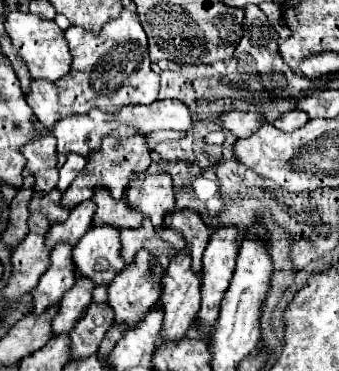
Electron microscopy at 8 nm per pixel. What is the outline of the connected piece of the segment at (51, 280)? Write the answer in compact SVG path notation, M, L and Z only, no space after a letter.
M59 243L59 247L51 251L51 265L31 291L33 313L41 315L45 309L57 305L73 285L75 275L71 275L71 247L67 247L67 243Z

